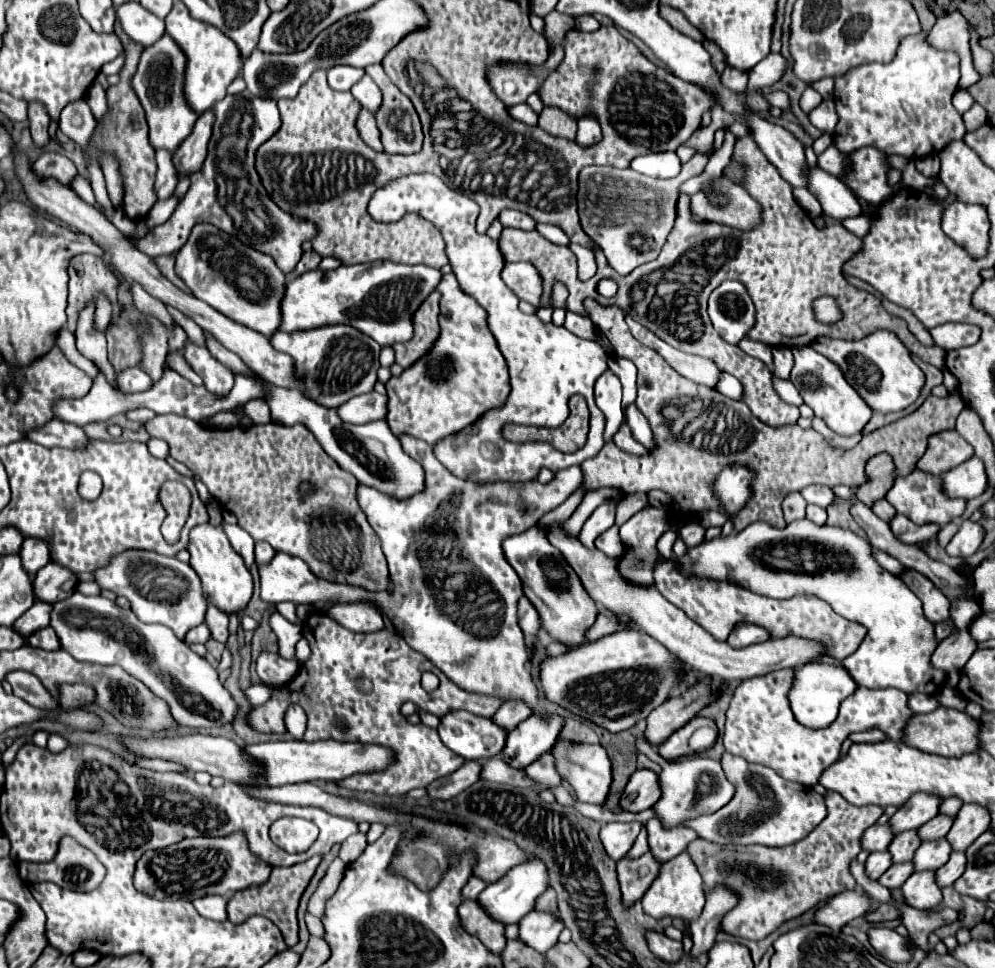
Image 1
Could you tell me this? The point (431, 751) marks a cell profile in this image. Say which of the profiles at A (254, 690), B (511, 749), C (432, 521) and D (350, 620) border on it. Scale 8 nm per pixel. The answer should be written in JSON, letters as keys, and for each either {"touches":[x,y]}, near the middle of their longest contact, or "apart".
{"A":{"touches":[267,699]},"B":"apart","C":{"touches":[441,671]},"D":{"touches":[348,628]}}

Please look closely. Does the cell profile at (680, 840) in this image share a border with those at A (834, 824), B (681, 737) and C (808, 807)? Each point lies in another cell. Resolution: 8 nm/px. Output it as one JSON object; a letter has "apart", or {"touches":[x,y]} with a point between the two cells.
{"A":{"touches":[690,842]},"B":"apart","C":{"touches":[692,829]}}

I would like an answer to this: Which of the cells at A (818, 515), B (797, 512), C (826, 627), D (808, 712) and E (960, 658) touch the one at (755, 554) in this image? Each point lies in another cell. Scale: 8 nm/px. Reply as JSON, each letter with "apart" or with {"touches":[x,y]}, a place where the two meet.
{"A":{"touches":[813,523]},"B":{"touches":[796,520]},"C":{"touches":[780,599]},"D":{"touches":[851,676]},"E":{"touches":[932,664]}}

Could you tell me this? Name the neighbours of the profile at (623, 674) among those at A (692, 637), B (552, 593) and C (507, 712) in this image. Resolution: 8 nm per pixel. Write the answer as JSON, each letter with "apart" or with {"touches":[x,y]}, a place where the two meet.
{"A":{"touches":[659,642]},"B":{"touches":[579,645]},"C":"apart"}

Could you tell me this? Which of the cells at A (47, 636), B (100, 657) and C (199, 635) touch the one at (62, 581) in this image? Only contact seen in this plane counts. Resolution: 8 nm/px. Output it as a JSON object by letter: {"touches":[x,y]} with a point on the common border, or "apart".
{"A":"apart","B":{"touches":[64,598]},"C":"apart"}

